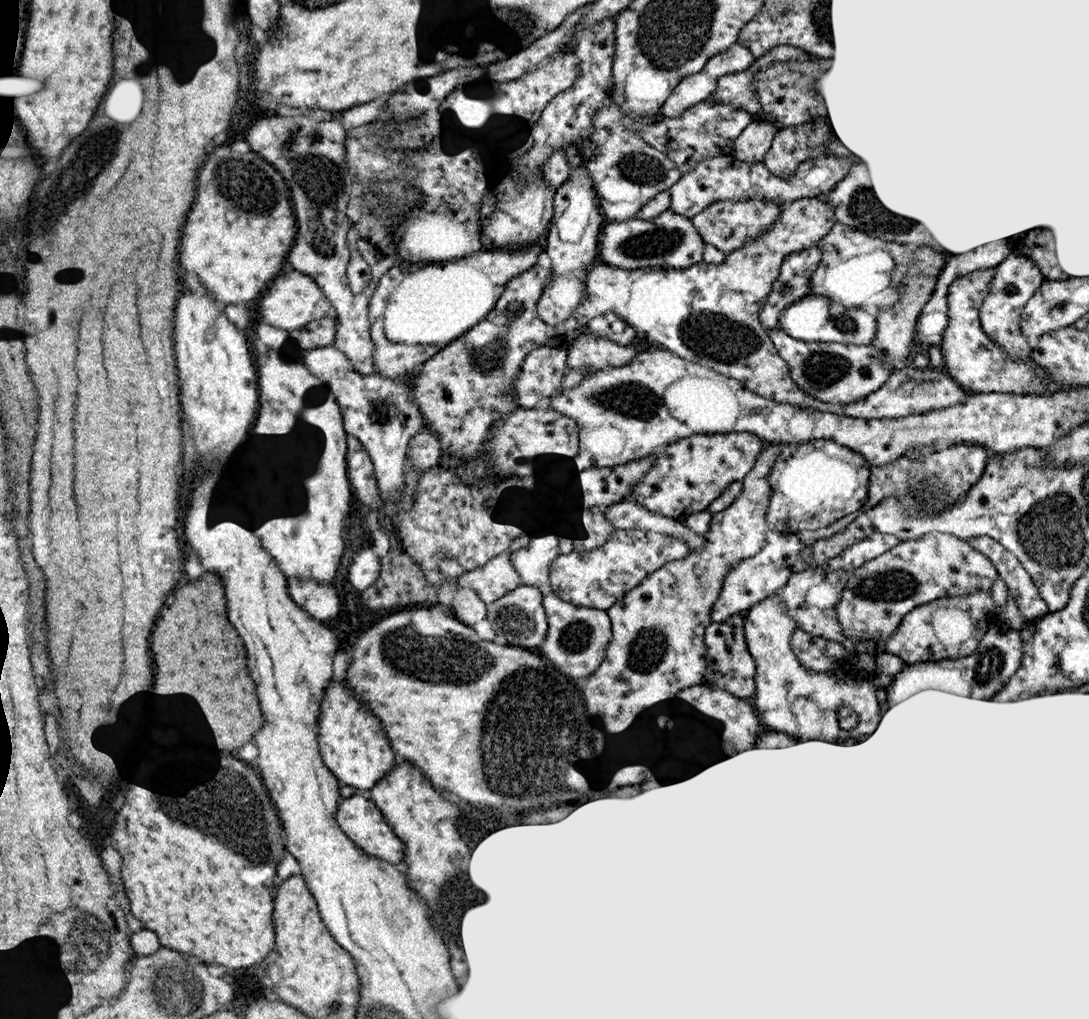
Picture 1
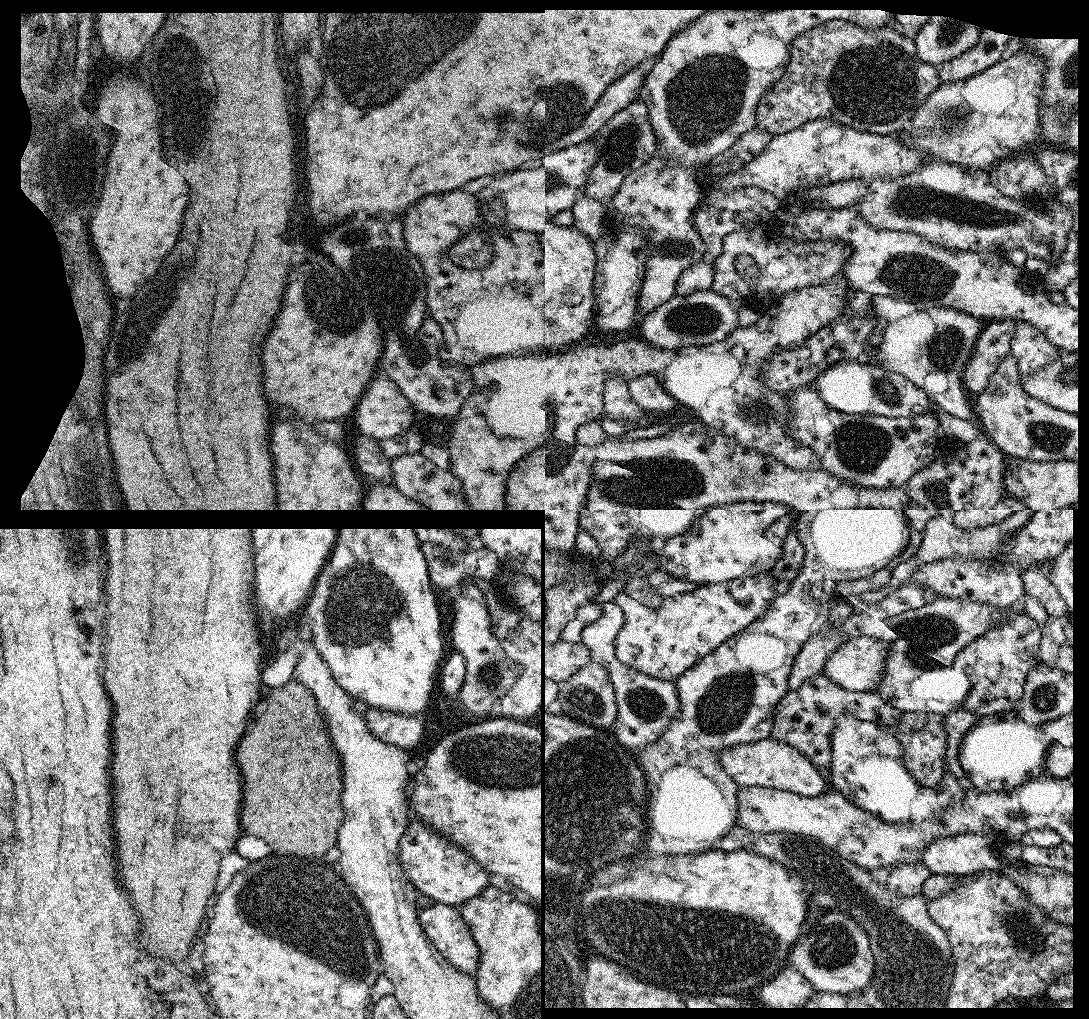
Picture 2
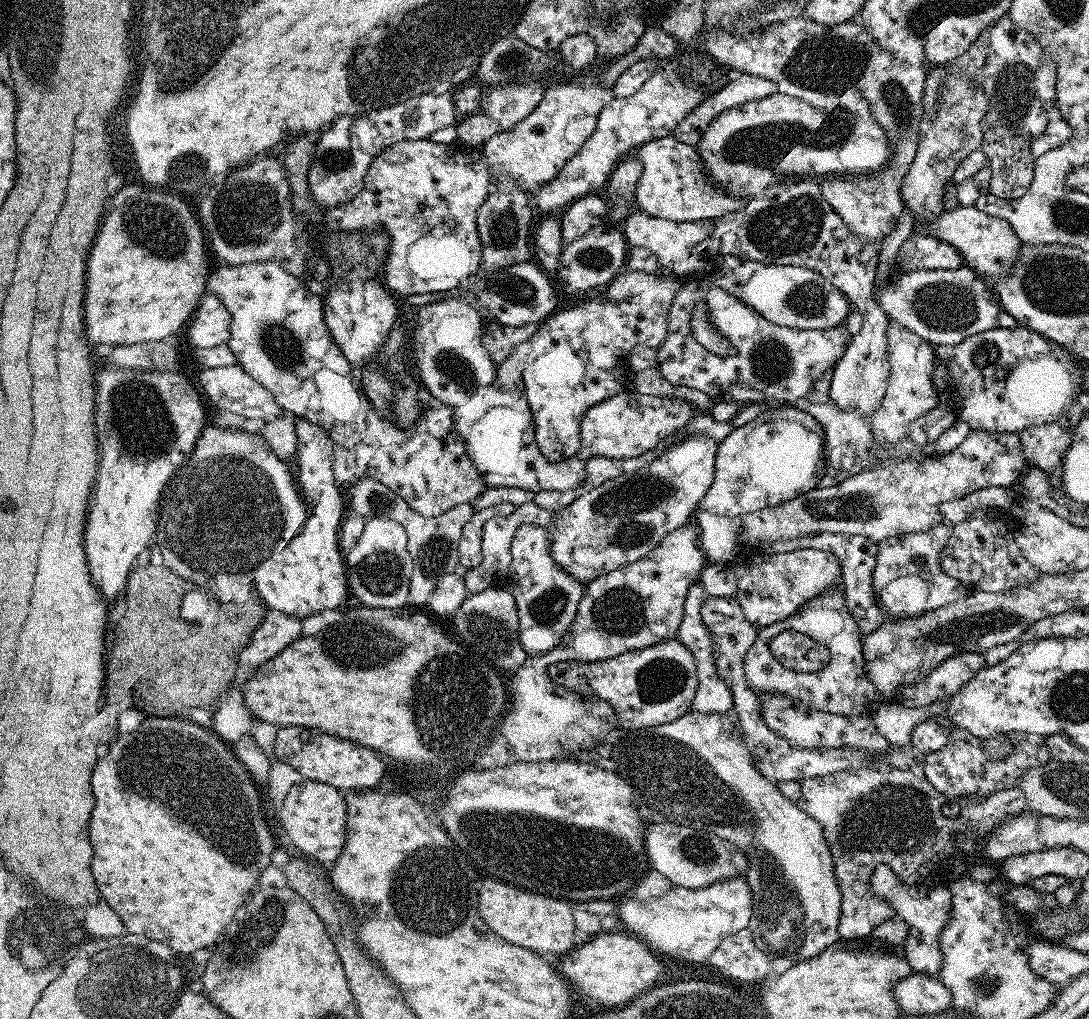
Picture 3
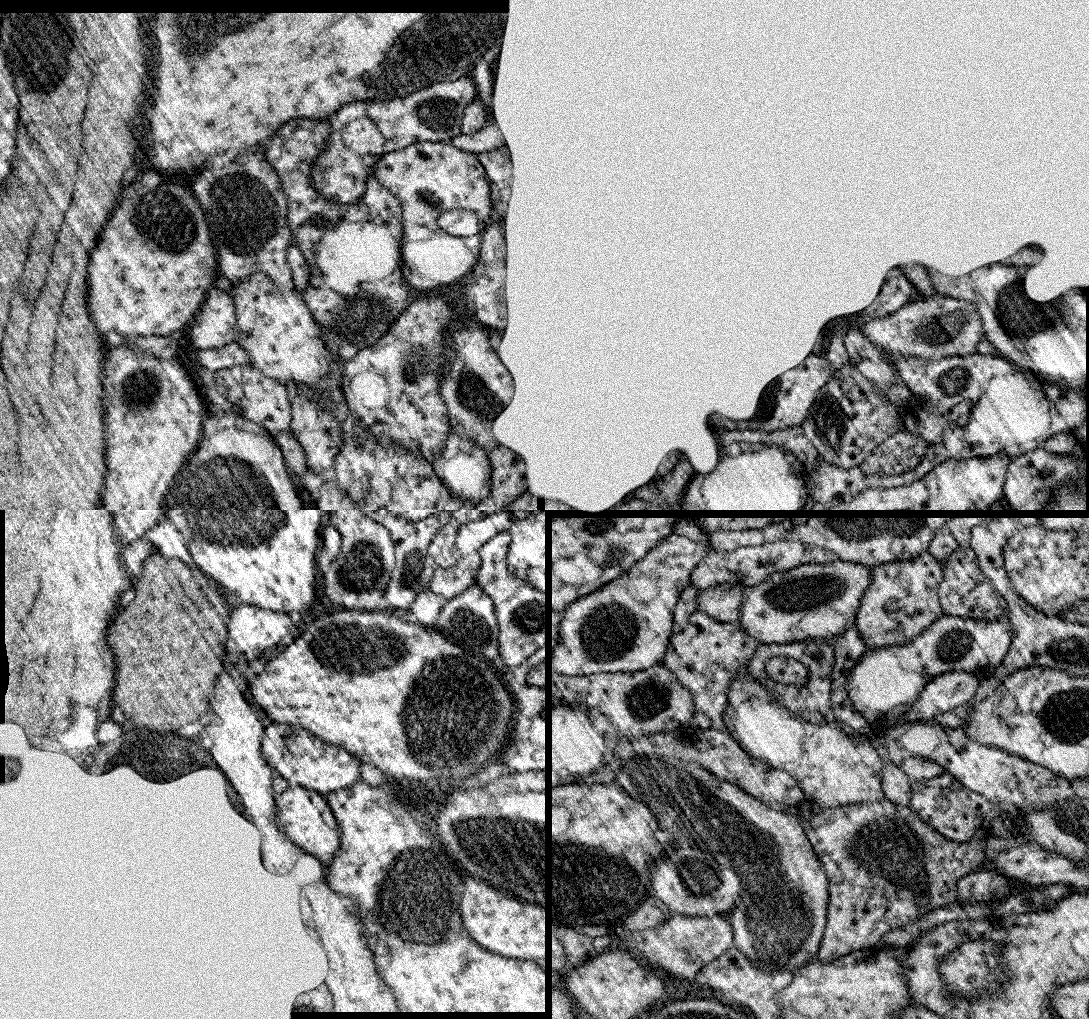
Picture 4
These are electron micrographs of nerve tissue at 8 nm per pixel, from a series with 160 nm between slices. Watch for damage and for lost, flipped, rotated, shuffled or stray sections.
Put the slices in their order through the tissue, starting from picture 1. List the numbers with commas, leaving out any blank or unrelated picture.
1, 2, 4, 3

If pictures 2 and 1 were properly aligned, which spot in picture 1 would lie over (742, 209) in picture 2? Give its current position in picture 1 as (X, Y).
(716, 135)

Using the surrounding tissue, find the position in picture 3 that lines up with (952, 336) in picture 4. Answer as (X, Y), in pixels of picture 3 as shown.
(972, 307)

